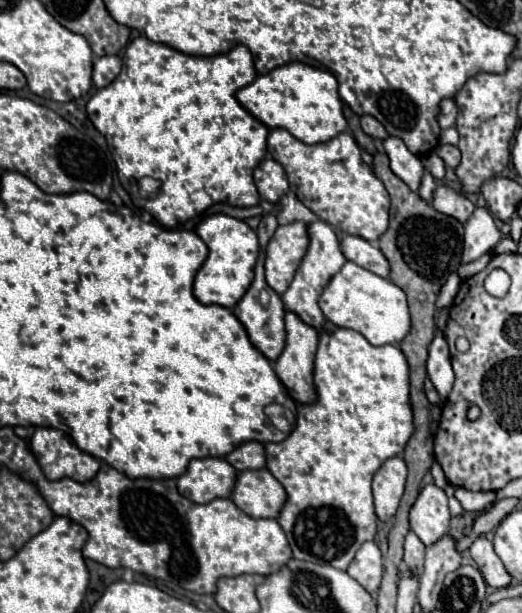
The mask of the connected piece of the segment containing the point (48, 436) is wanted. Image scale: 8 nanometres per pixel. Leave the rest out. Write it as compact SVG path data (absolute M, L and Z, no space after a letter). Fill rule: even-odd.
M35 427L31 435L31 451L45 477L51 481L69 477L83 483L93 479L99 471L99 459L83 453L75 441L59 429Z

